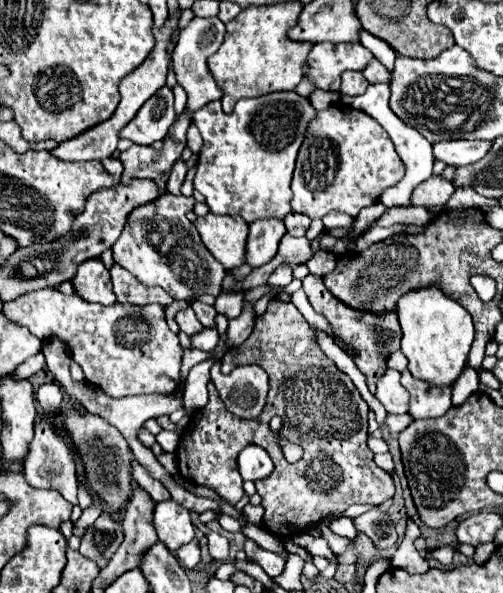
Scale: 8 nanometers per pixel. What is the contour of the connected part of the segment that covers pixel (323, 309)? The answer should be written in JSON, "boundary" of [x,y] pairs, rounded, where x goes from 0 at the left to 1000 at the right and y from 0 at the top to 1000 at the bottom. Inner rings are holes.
{"boundary":[[[614,462],[610,469],[602,469],[602,489],[618,509],[618,516],[626,519],[626,526],[634,526],[638,533],[650,536],[650,543],[662,553],[662,567],[690,587],[702,590],[698,604],[710,614],[710,621],[722,627],[722,634],[730,637],[730,651],[734,658],[746,664],[746,648],[750,641],[765,631],[769,624],[769,604],[777,594],[793,590],[793,577],[797,577],[797,550],[793,540],[785,533],[785,526],[761,526],[761,530],[746,530],[734,523],[706,523],[694,519],[690,513],[682,513],[678,506],[670,506],[642,479],[638,469]]]}

